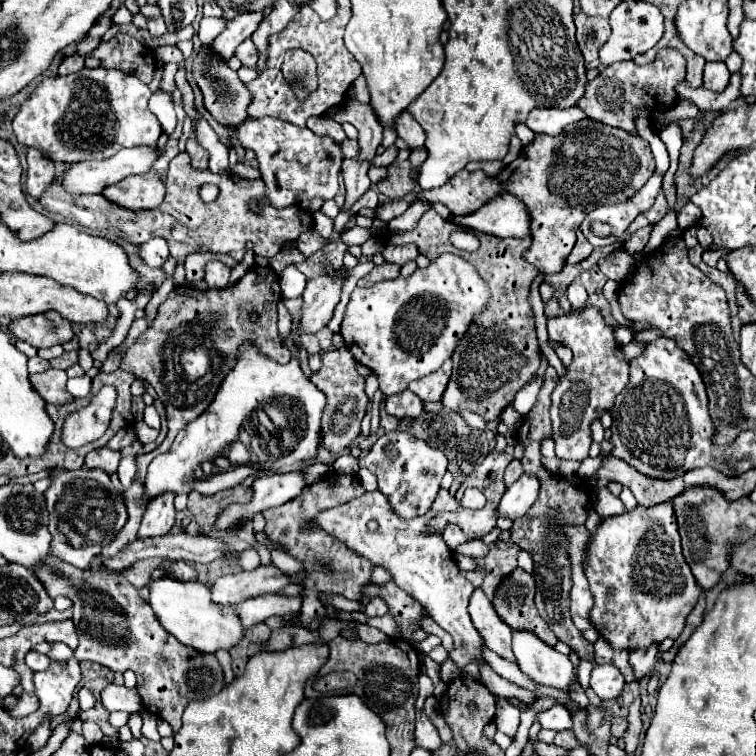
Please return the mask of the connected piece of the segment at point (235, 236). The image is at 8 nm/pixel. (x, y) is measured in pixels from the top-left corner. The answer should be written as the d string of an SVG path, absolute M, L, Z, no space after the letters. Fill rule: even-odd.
M179 153L169 165L165 201L157 209L139 211L139 213L127 211L109 203L107 199L103 199L103 195L85 195L81 199L71 199L57 181L41 195L39 203L43 205L43 209L57 213L73 223L123 237L135 245L141 245L153 237L163 237L169 245L171 255L177 261L185 261L185 257L197 251L201 245L207 245L209 251L223 255L251 245L255 255L263 255L269 259L277 255L285 247L285 243L297 241L303 229L311 229L313 217L309 211L303 211L301 207L287 207L281 211L273 209L265 205L261 195L263 195L263 179L257 181L239 179L233 173L215 175L209 169L197 171L191 167L189 155ZM205 183L213 183L219 187L219 197L213 203L203 203L199 197L199 189ZM251 203L259 205L257 213L249 209Z

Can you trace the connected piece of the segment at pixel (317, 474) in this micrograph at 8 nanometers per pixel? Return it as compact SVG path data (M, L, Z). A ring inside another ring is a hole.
M317 461L307 467L307 471L305 471L305 481L307 485L312 485L320 481L327 473L331 473L331 471L334 471L333 464L325 464Z

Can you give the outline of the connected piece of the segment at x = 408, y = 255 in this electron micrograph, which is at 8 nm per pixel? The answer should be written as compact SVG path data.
M409 243L409 245L387 245L383 249L383 257L385 261L391 261L391 263L397 263L397 265L403 265L411 259L417 259L419 255L419 247L415 243Z

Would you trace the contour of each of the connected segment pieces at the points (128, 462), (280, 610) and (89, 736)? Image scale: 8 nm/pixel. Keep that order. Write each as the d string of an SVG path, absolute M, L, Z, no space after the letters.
M127 455L121 459L119 463L119 469L117 469L117 475L119 475L119 481L121 485L127 489L131 487L133 479L135 479L135 473L137 473L137 465L135 465L135 457L133 455Z
M261 595L247 601L247 609L241 605L241 625L253 627L259 621L265 621L271 615L287 617L291 613L299 613L301 599L299 597L277 597L277 595Z
M83 723L83 737L87 739L87 743L99 743L103 733L95 723Z

